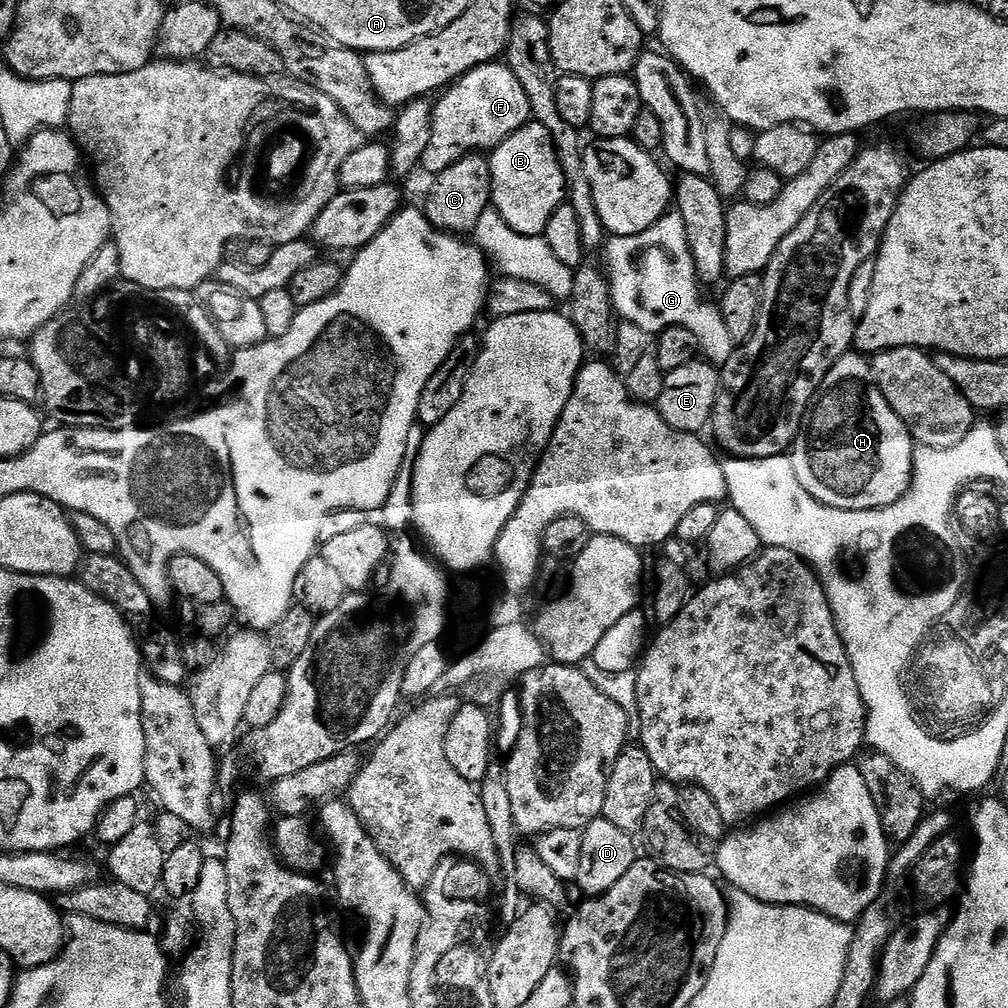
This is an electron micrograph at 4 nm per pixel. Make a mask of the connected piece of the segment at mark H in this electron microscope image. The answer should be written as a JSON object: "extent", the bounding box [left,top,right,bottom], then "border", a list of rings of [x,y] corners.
{"extent":[790,354,914,510],"border":[[[845,354],[822,378],[804,412],[790,455],[798,482],[818,502],[838,510],[874,510],[898,502],[912,484],[914,441],[890,402],[872,383],[872,365],[863,355]]]}

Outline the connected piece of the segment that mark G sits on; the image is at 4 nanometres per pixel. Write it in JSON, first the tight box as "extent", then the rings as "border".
{"extent":[606,210,734,366],"border":[[[672,210],[662,217],[650,230],[642,230],[642,234],[633,236],[609,235],[606,240],[606,275],[612,285],[612,306],[621,321],[638,326],[643,332],[659,334],[668,328],[685,328],[696,340],[697,349],[709,364],[722,366],[731,358],[734,341],[730,338],[730,330],[726,330],[726,322],[722,322],[722,314],[715,303],[704,300],[702,285],[696,279],[696,267],[690,254],[690,246],[686,242],[686,226],[682,226],[679,212]]]}

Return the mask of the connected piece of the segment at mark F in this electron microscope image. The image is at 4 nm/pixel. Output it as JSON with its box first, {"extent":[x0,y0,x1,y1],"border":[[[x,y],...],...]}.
{"extent":[420,62,532,174],"border":[[[504,62],[480,64],[461,76],[440,98],[432,110],[430,144],[420,158],[422,168],[429,174],[454,166],[463,156],[487,153],[532,120],[530,98],[526,98],[522,82],[514,78]]]}

